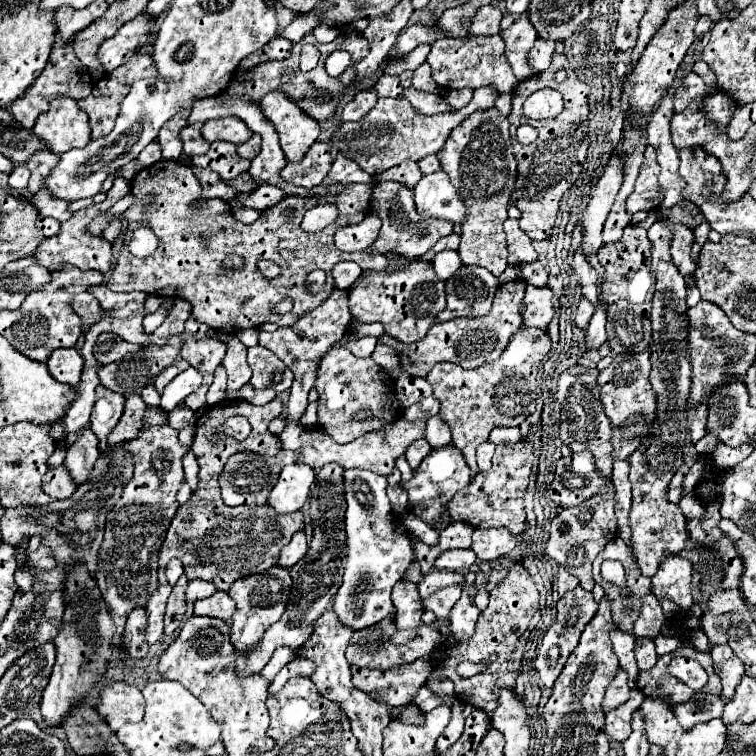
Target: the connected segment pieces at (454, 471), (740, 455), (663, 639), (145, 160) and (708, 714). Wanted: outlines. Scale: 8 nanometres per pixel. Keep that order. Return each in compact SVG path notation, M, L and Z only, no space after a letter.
M453 445L441 447L441 449L433 449L423 461L421 465L413 471L411 481L401 481L399 485L407 491L409 501L407 501L407 511L411 511L413 515L417 515L419 519L423 519L427 525L435 527L435 529L445 529L447 523L451 521L447 517L447 503L453 499L453 495L461 489L465 489L469 485L471 477L469 477L469 467L463 459L463 455L459 455L459 449L455 449Z
M723 443L717 445L717 449L711 453L713 457L713 463L717 463L719 469L729 469L729 467L735 467L739 461L743 461L747 455L751 455L755 449L755 445L739 445L739 447L727 447Z
M659 635L659 637L655 637L655 645L657 645L657 655L663 655L663 653L673 653L681 643L675 637Z
M153 141L151 145L147 145L147 147L139 153L139 157L137 157L137 161L139 161L143 167L149 167L149 165L157 163L159 159L161 159L161 147L159 147L157 141Z
M705 695L705 697L697 697L693 701L677 705L673 709L673 713L679 719L681 727L685 731L689 731L697 723L705 723L705 721L711 721L715 717L721 717L723 705L725 705L725 701L721 695Z

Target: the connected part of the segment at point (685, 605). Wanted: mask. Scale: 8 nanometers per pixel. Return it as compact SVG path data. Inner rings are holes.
M683 555L665 557L659 565L659 571L653 575L653 595L657 599L667 597L675 601L681 609L689 609L693 605L691 599L691 563Z

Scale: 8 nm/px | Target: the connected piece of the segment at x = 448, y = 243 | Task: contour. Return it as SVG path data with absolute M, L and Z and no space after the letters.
M451 233L447 237L441 237L421 259L423 261L433 261L433 257L439 253L439 251L445 251L445 249L457 249L459 247L459 233Z

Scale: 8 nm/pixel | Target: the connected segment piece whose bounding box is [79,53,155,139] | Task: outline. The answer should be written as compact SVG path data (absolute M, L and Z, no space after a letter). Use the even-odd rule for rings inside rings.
M135 53L135 57L129 59L129 63L117 67L115 71L107 73L105 77L101 77L93 91L89 93L89 97L81 99L79 101L79 107L83 111L87 111L89 115L89 125L91 125L91 137L93 139L99 139L103 135L109 135L113 131L113 125L115 125L115 119L117 119L117 113L119 113L119 105L125 97L125 93L129 91L129 87L133 85L133 81L137 79L145 79L145 77L153 77L155 75L155 65L153 65L153 59L149 55L141 55L141 53Z

